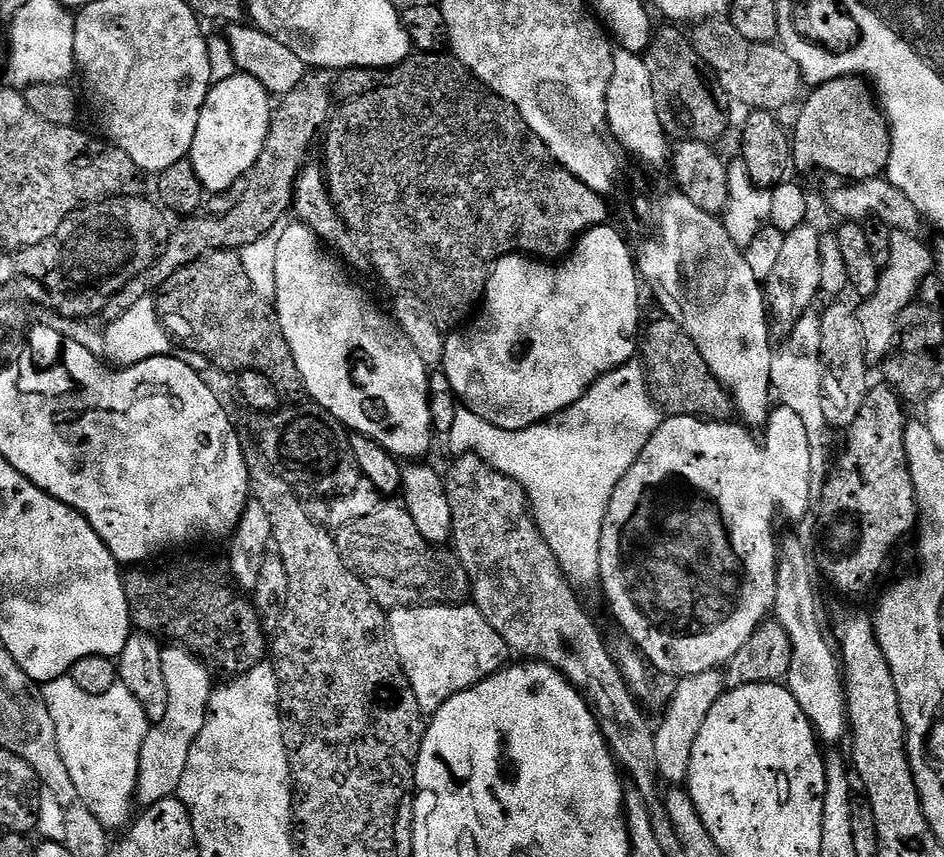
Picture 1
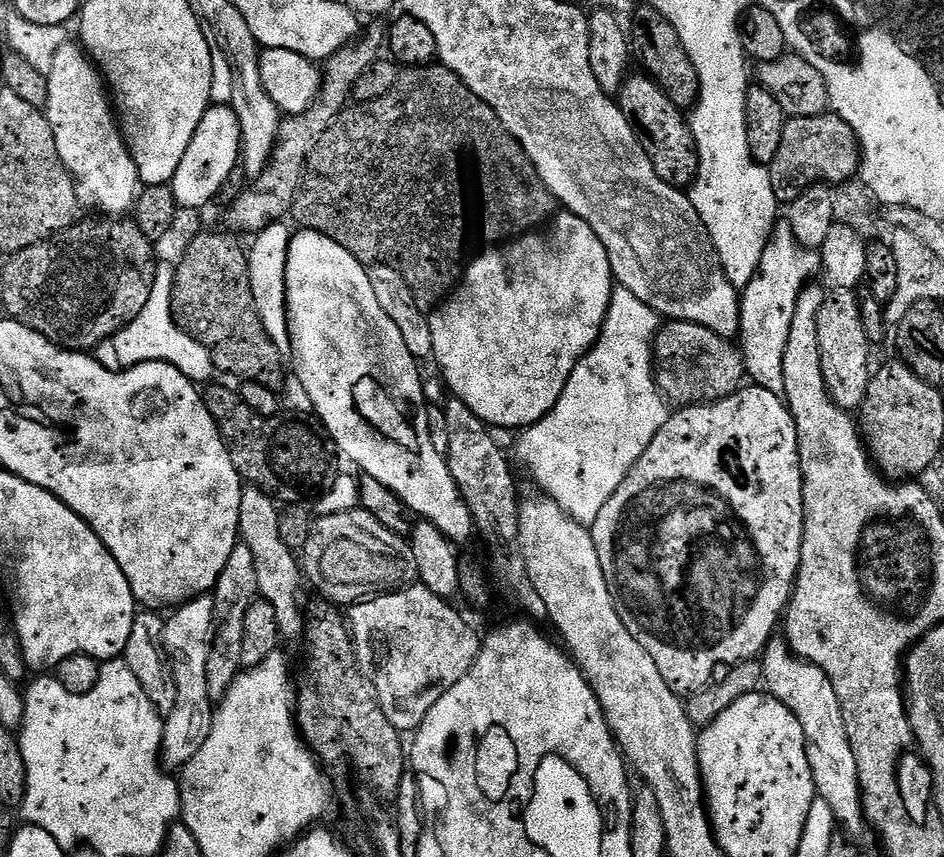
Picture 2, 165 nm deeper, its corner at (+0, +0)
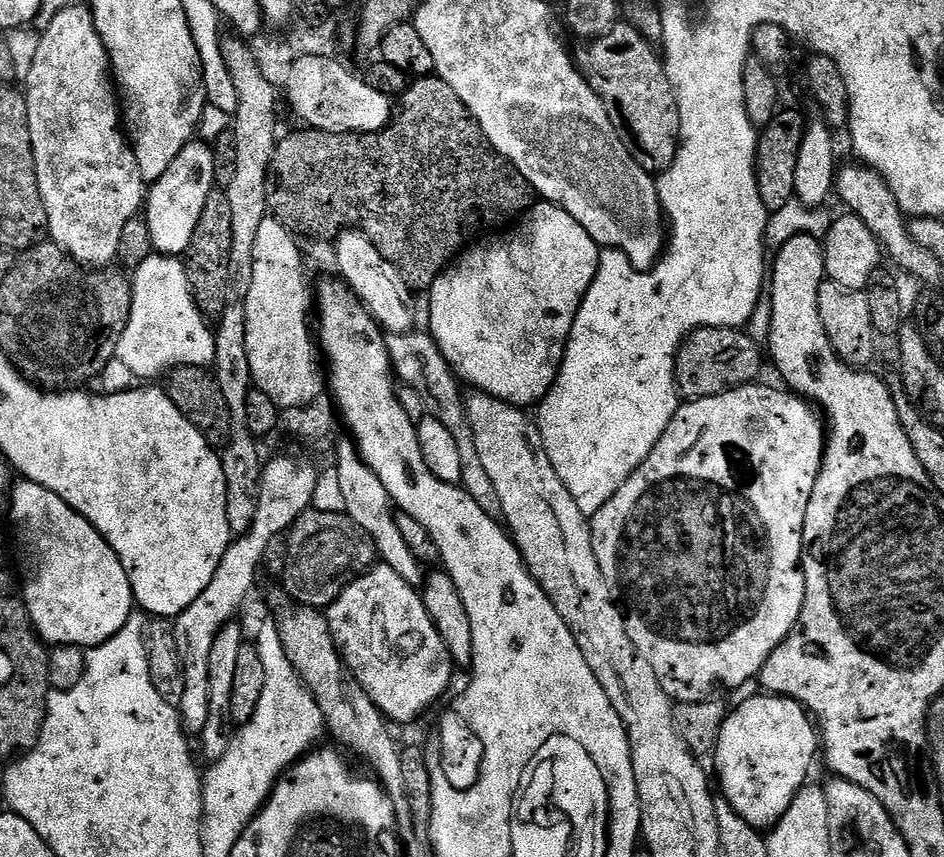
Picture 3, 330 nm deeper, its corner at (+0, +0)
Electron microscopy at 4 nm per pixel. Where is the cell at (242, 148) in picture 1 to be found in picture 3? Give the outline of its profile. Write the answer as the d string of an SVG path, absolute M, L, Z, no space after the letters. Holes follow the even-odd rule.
M193 142L181 150L178 158L170 162L170 170L151 185L146 196L146 219L152 235L152 247L165 256L183 257L194 238L198 218L202 218L202 206L214 190L218 177L214 166L214 154L206 143Z

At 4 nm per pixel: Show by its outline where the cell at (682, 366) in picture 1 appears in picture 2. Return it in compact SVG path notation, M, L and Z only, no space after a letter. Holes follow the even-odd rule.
M668 320L656 333L654 375L665 401L676 403L677 409L713 404L739 392L745 383L744 354L733 341L714 334L714 330L706 326Z

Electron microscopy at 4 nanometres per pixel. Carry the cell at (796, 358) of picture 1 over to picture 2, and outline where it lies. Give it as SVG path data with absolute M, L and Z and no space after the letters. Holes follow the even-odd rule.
M777 219L776 227L768 238L762 254L762 262L742 290L740 297L740 334L738 347L744 354L744 370L747 379L757 388L765 388L777 394L784 391L782 358L786 354L786 342L790 338L790 326L794 322L794 310L802 290L821 271L820 253L805 248L794 238L794 230L787 219Z

